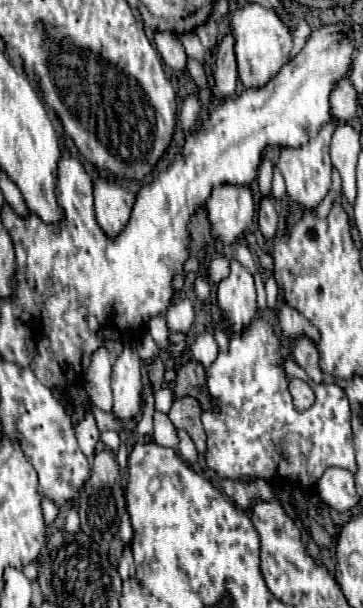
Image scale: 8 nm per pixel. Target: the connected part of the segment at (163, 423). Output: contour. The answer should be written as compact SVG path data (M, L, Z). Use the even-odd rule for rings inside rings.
M160 411L154 413L154 441L158 445L172 447L172 449L176 449L178 441L180 441L178 429L174 427L174 423L168 419L166 413L160 413Z

